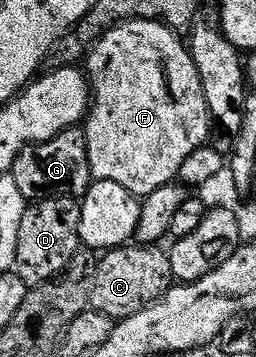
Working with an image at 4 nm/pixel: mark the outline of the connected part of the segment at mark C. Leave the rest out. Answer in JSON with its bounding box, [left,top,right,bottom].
[90,242,173,321]

